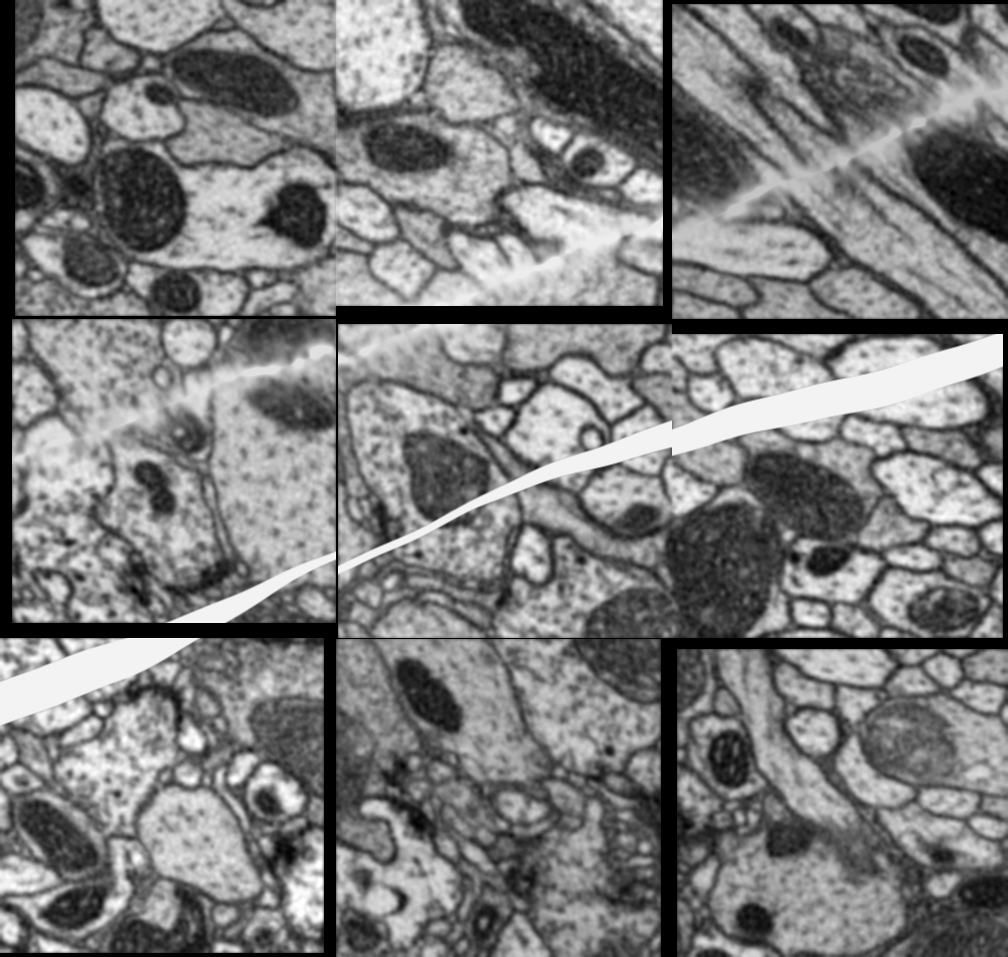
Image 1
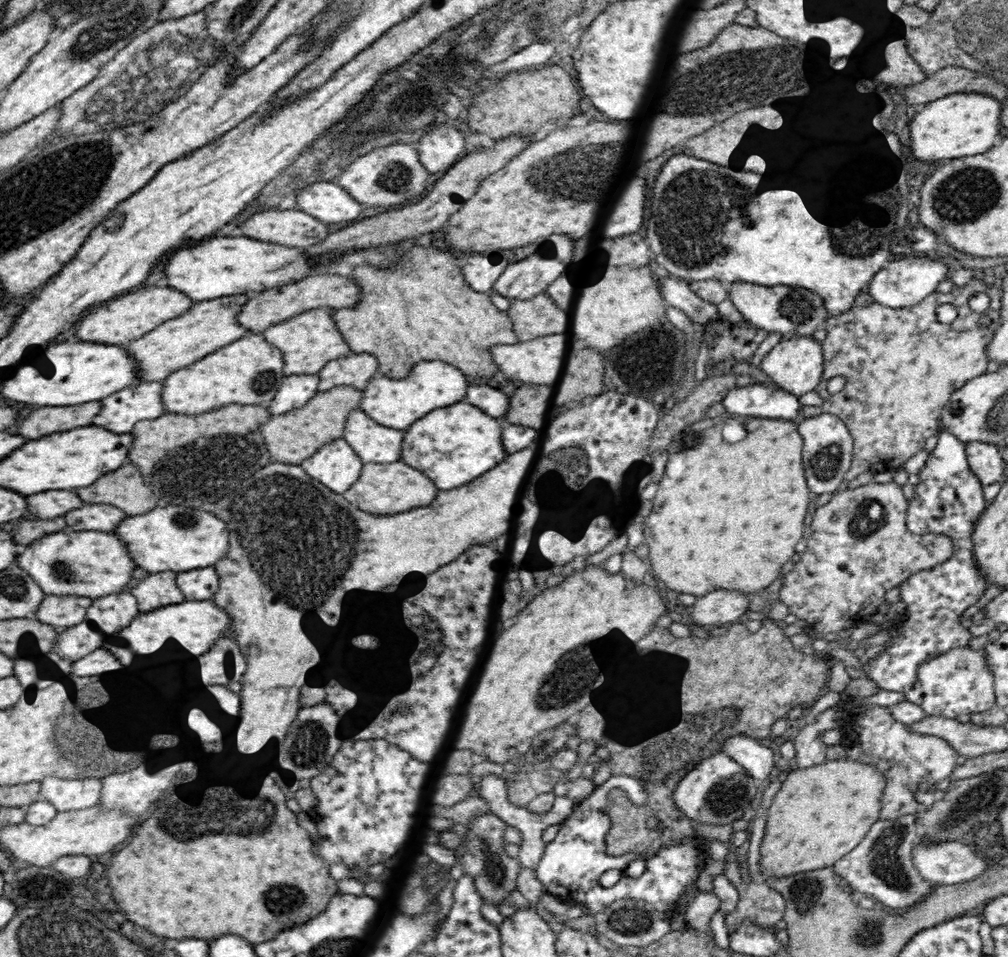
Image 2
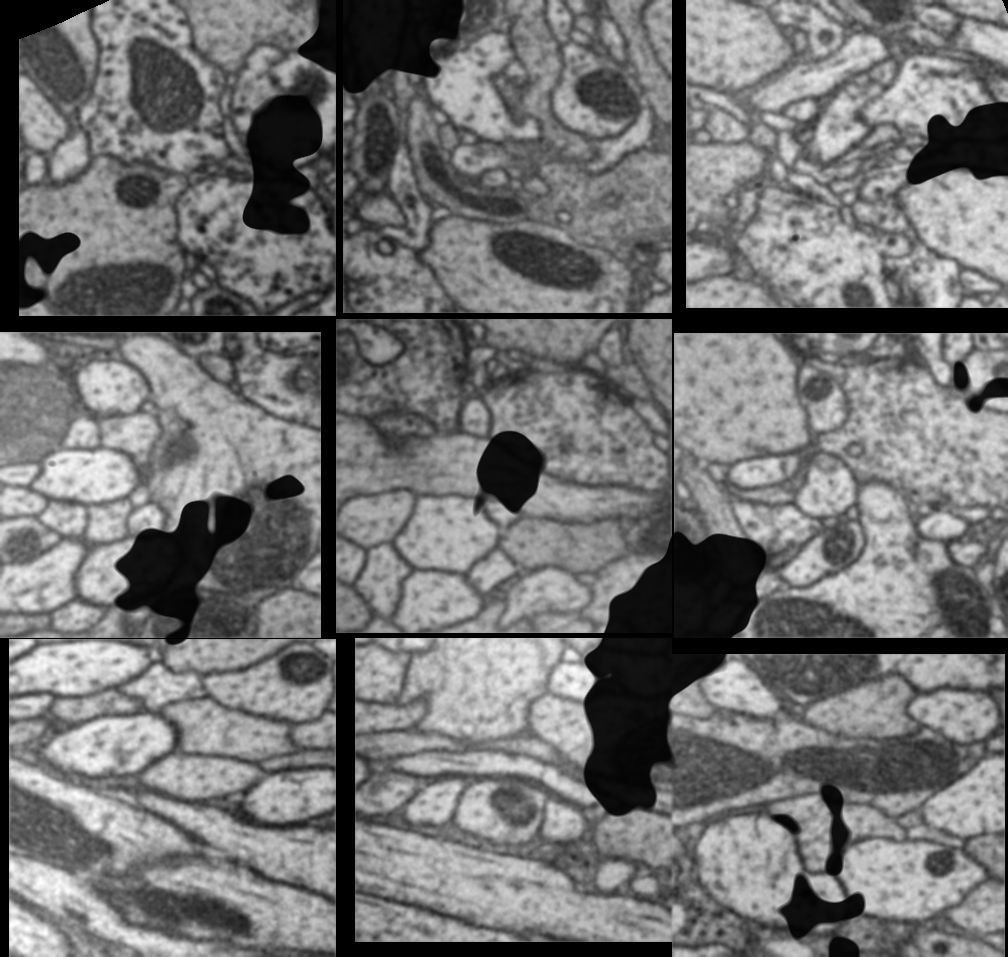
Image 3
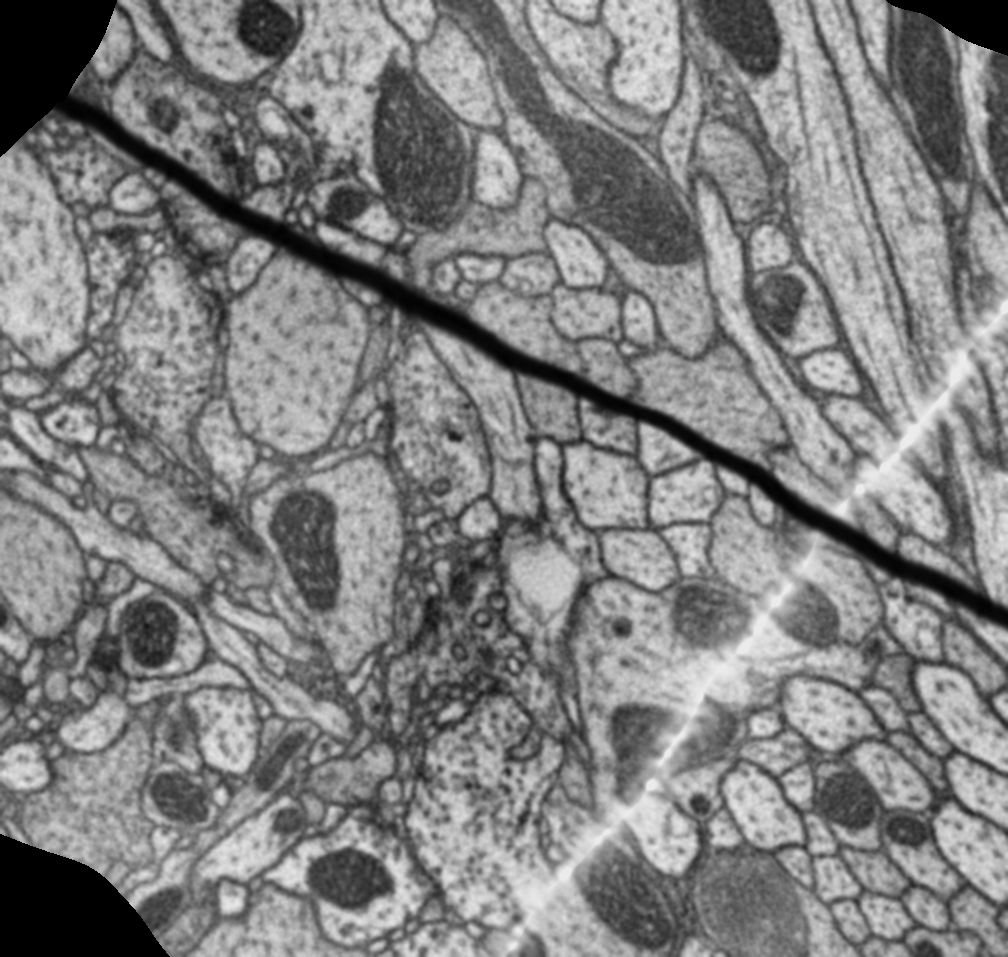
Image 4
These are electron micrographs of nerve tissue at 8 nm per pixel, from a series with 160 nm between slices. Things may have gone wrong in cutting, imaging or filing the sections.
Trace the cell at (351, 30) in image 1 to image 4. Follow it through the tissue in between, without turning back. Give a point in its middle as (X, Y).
(640, 7)

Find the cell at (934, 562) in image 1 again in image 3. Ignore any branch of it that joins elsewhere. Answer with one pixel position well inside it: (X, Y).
(77, 616)

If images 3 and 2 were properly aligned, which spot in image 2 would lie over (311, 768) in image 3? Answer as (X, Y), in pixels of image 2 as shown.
(217, 285)

